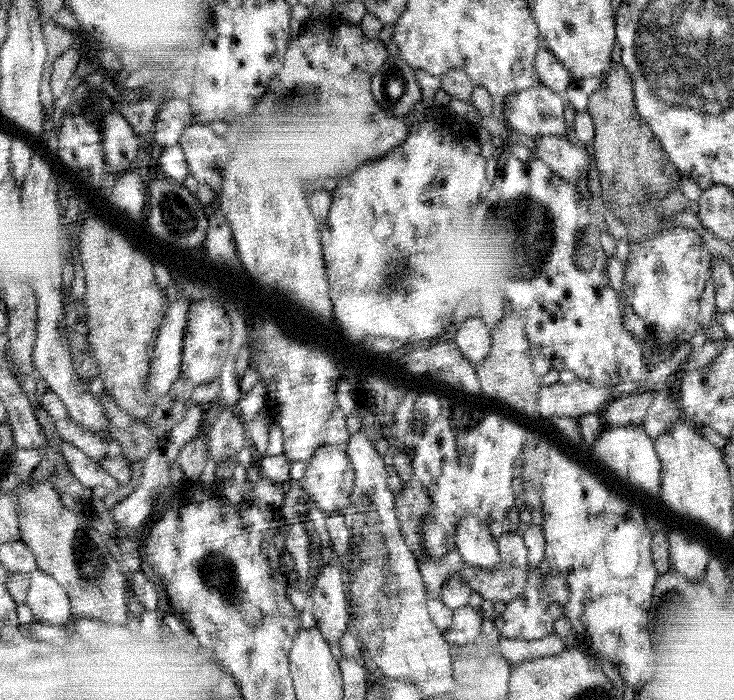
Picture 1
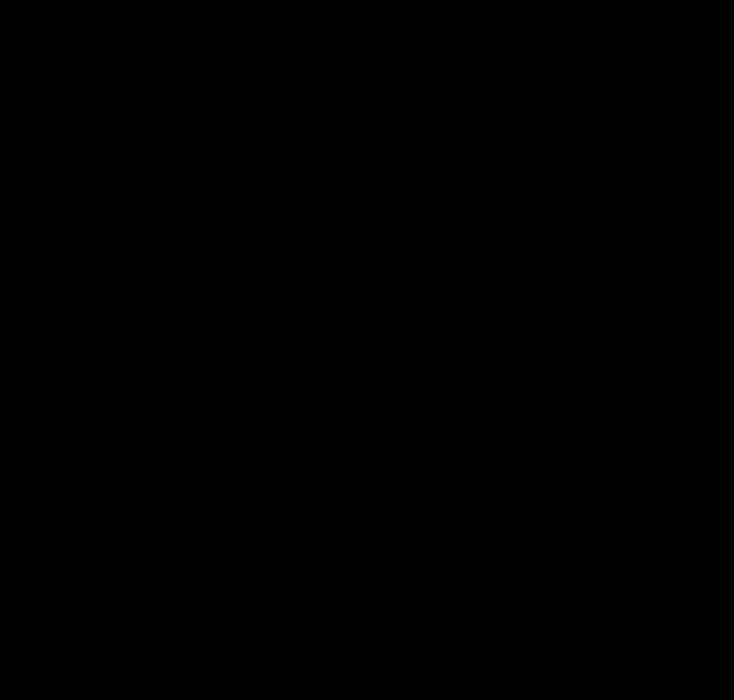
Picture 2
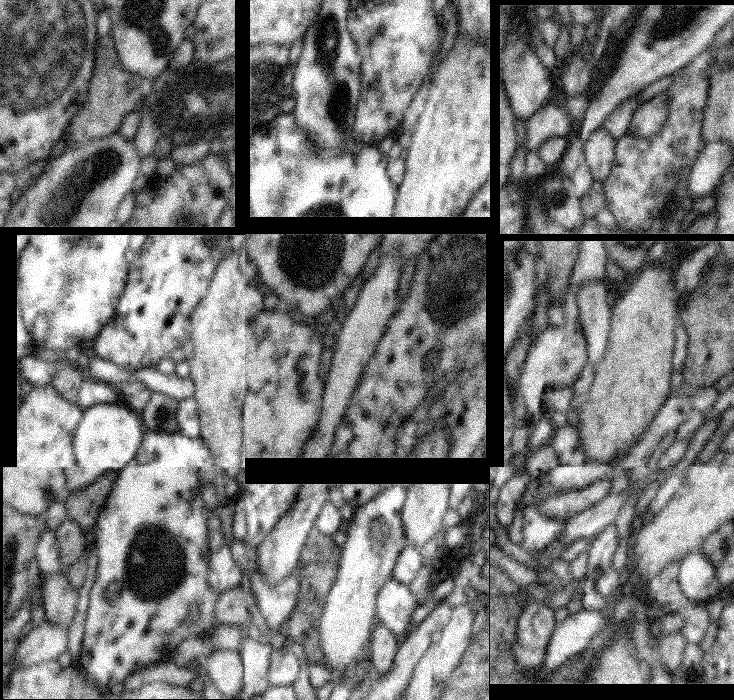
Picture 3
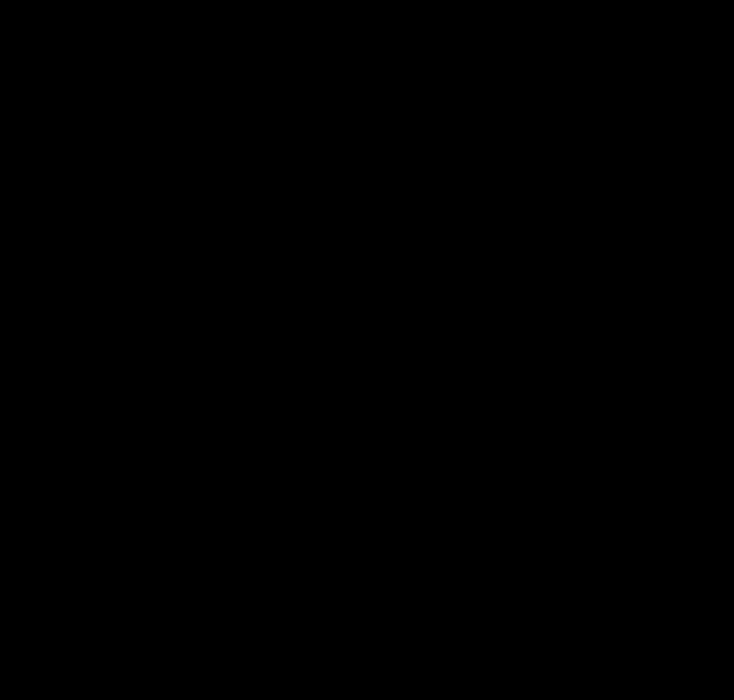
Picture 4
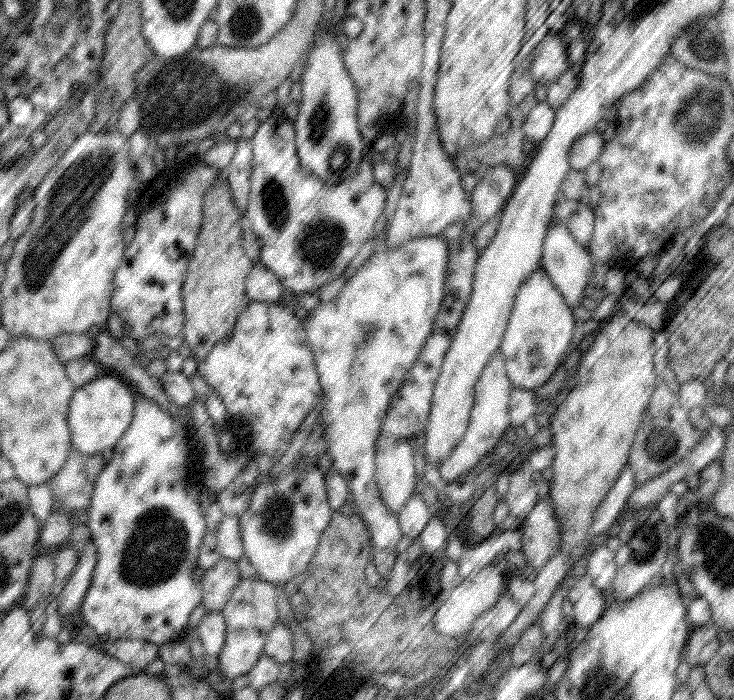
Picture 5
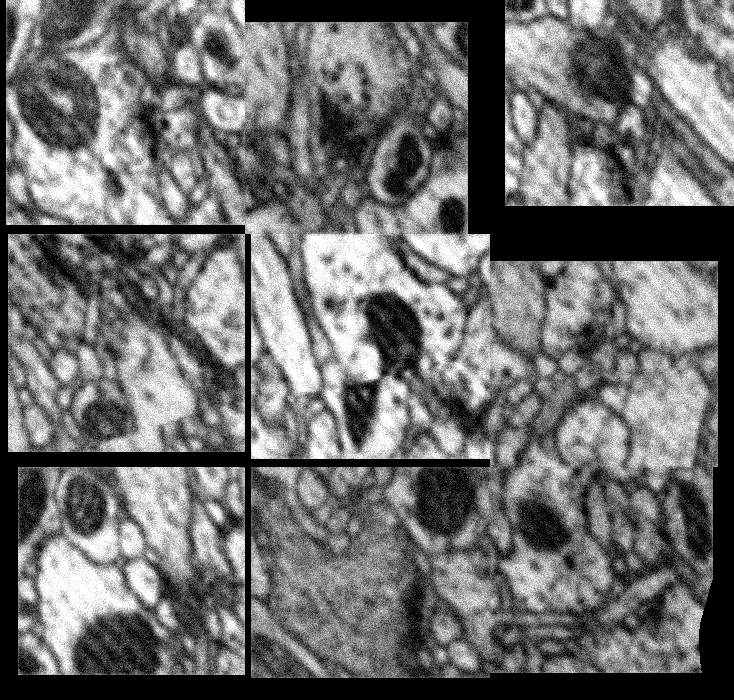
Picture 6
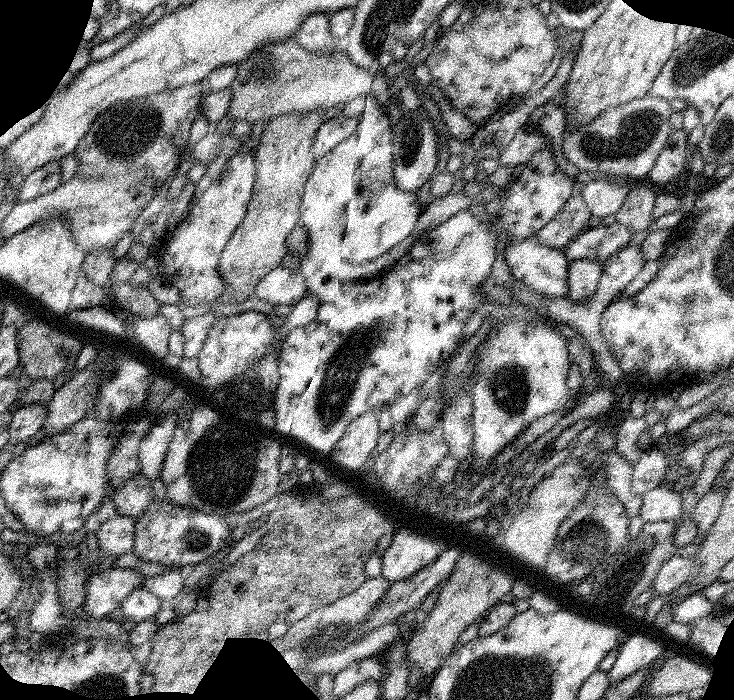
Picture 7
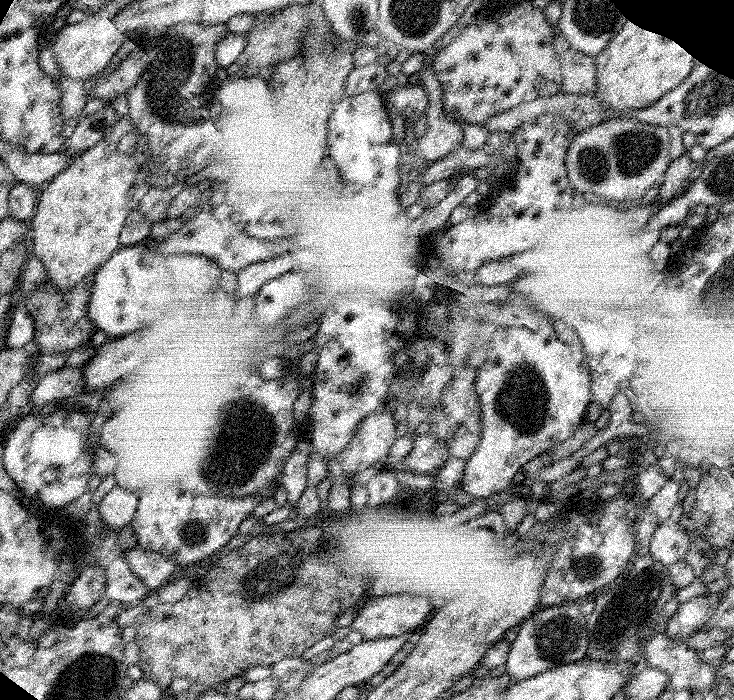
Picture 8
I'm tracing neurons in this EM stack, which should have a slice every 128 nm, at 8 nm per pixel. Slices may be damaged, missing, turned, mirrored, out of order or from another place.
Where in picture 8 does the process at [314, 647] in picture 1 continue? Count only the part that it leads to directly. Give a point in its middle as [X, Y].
[393, 616]

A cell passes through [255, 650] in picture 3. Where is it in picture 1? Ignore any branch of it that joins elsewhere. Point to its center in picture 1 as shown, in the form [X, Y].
[464, 630]

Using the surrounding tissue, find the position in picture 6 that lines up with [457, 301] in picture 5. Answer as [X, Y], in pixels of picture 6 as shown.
[301, 289]

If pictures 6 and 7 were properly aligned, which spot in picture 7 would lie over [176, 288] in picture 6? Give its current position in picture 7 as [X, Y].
[579, 393]

